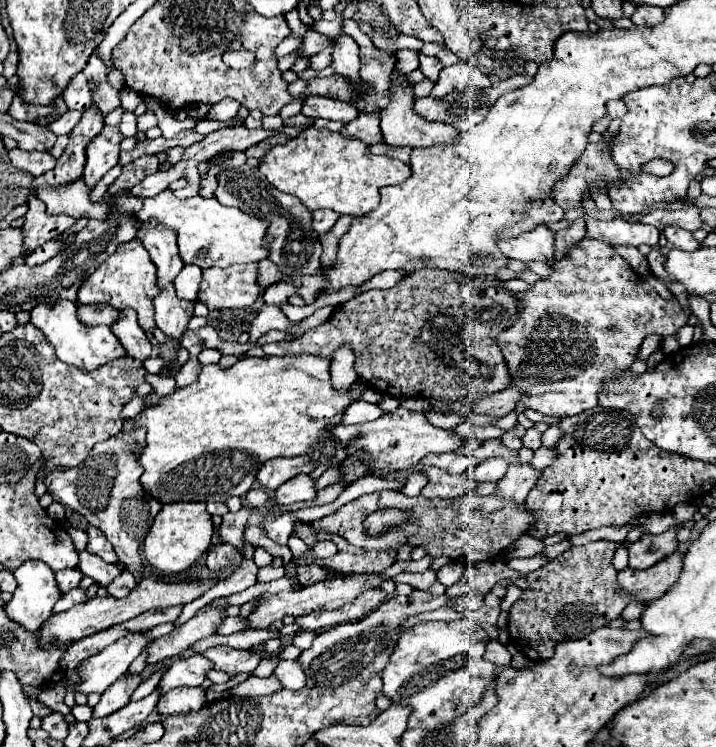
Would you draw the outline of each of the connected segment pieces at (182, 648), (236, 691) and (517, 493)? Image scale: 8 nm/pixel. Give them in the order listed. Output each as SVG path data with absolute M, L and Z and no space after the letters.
M223 608L199 610L183 626L177 626L171 634L155 638L149 642L149 646L145 646L147 664L153 666L161 660L167 660L167 658L173 658L173 656L187 652L197 640L213 634L221 620L223 620Z
M249 676L245 682L239 682L237 686L229 688L233 696L263 696L263 694L273 694L275 690L279 690L281 684L269 676L269 678L255 678Z
M509 464L507 474L497 482L497 490L493 494L515 504L523 504L539 476L541 472L533 470L531 464Z

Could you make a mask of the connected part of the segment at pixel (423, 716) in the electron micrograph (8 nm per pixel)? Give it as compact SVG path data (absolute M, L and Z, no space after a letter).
M471 620L453 622L421 622L401 632L401 638L385 666L383 694L391 702L411 706L409 728L435 730L447 726L465 714L471 706L479 704L487 688L495 682L495 664L483 658L489 636Z

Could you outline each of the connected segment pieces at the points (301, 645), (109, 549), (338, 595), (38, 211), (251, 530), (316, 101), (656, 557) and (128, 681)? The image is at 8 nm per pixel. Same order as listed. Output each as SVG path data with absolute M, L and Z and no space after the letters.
M301 630L301 632L297 632L295 636L293 636L293 640L291 640L291 644L293 646L297 646L299 650L307 650L309 646L311 646L311 642L313 642L313 638L317 636L317 632L309 632L309 630Z
M89 526L89 528L87 528L87 534L89 534L87 552L101 556L105 562L111 562L111 564L117 562L115 550L113 550L113 546L107 542L107 538L105 538L105 534L103 534L101 530L97 530L95 526Z
M359 574L359 576L351 576L351 578L327 578L327 580L321 580L321 582L315 582L311 586L305 586L297 592L279 592L279 594L261 594L259 598L255 598L257 606L253 608L253 612L247 616L247 624L249 624L249 630L261 630L261 628L269 628L273 622L277 620L283 620L283 616L291 614L291 616L305 616L313 610L337 610L345 604L351 604L355 602L355 598L361 594L361 592L367 592L367 590L373 590L373 588L379 588L385 580L379 576L379 574Z
M33 194L29 196L29 210L25 214L25 222L21 226L23 230L23 242L27 246L27 250L35 250L37 246L49 242L51 238L55 238L57 234L61 234L63 230L67 230L69 226L75 224L73 218L69 216L49 216L45 214L45 204L39 202Z
M247 526L245 528L245 540L253 546L261 546L265 548L267 552L271 552L271 556L281 556L283 562L289 562L291 558L291 552L289 552L289 546L279 546L276 542L273 542L259 526Z
M309 96L303 102L301 114L311 116L311 118L327 118L327 120L339 120L339 122L351 122L359 110L347 102L333 100L333 98L319 98L319 96Z
M675 528L663 532L663 534L643 534L637 542L629 546L629 568L645 570L663 558L671 556L677 550L679 542L675 538Z
M125 674L113 686L109 686L107 692L103 692L99 704L93 708L93 714L97 718L105 718L105 716L121 710L131 700L131 694L139 684L141 684L141 676L127 676Z

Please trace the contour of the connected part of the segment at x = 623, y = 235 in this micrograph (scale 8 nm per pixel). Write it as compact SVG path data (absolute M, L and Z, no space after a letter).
M587 220L587 236L603 240L611 246L655 246L659 240L659 230L655 226L631 224L625 220Z

